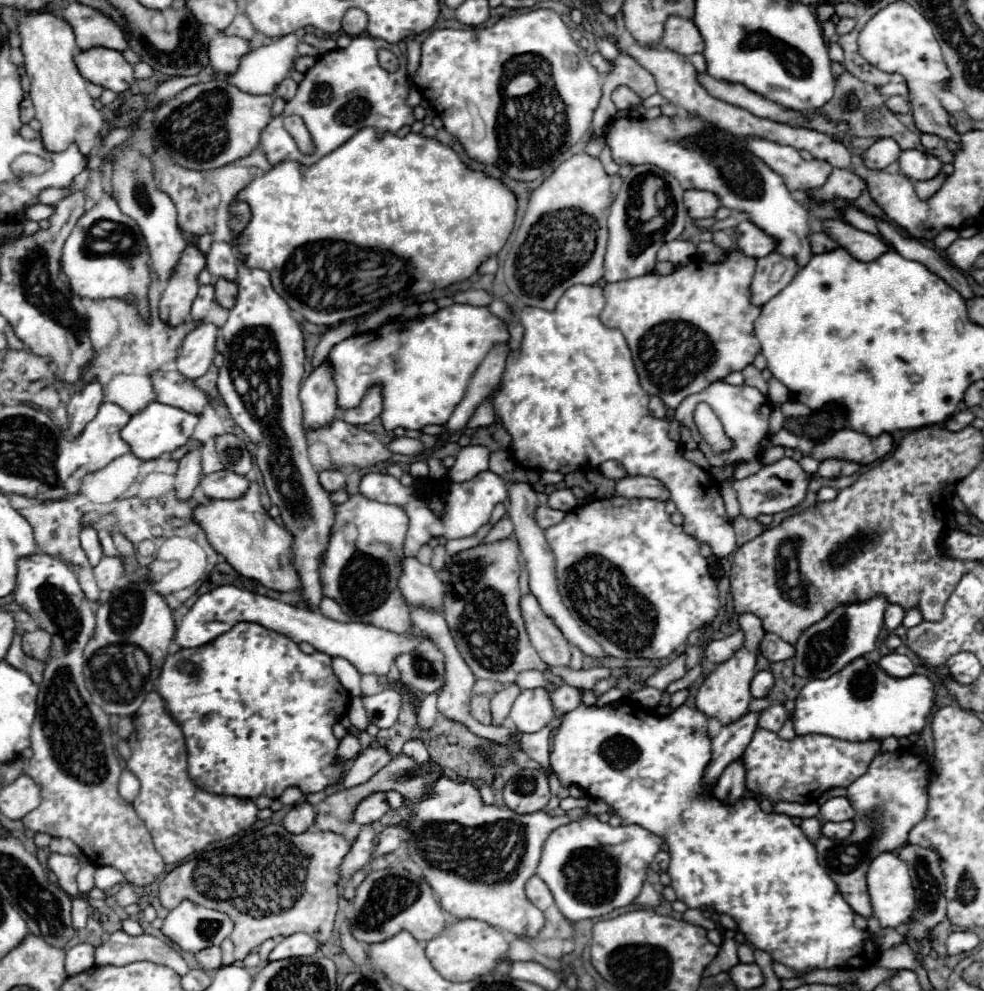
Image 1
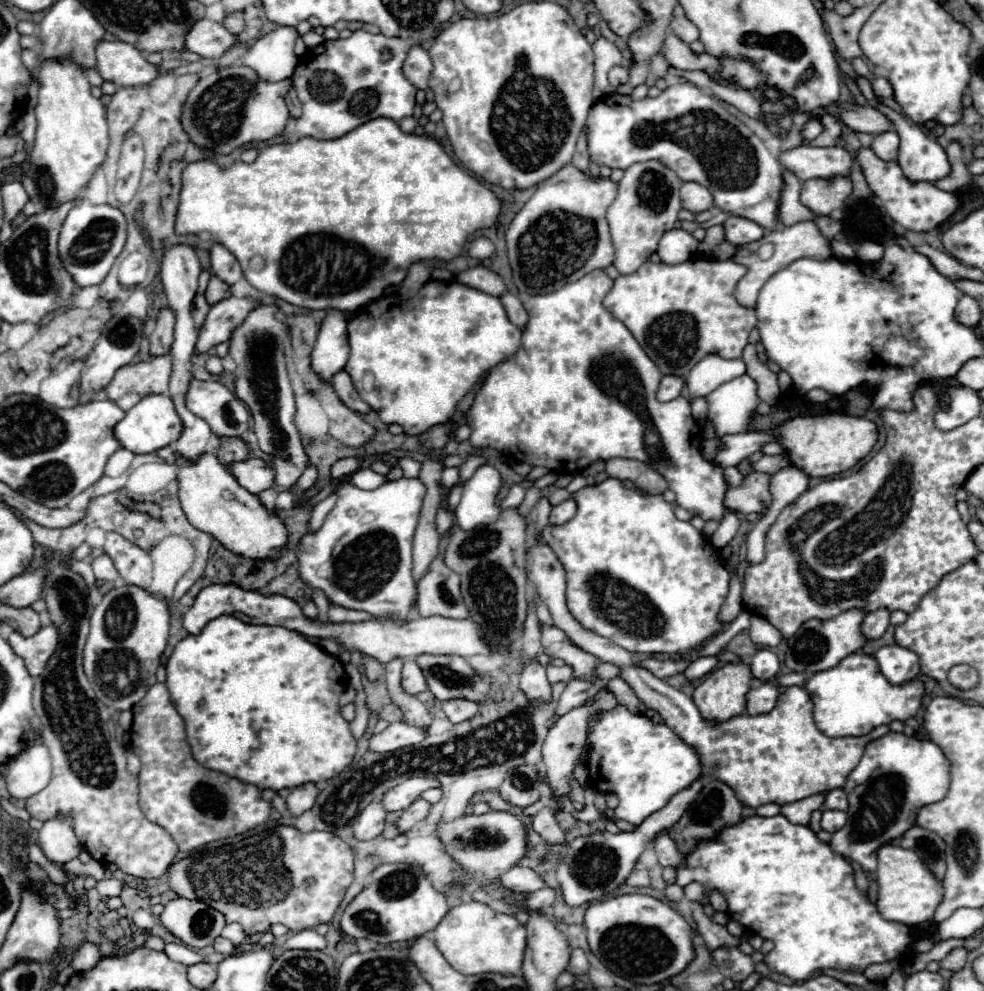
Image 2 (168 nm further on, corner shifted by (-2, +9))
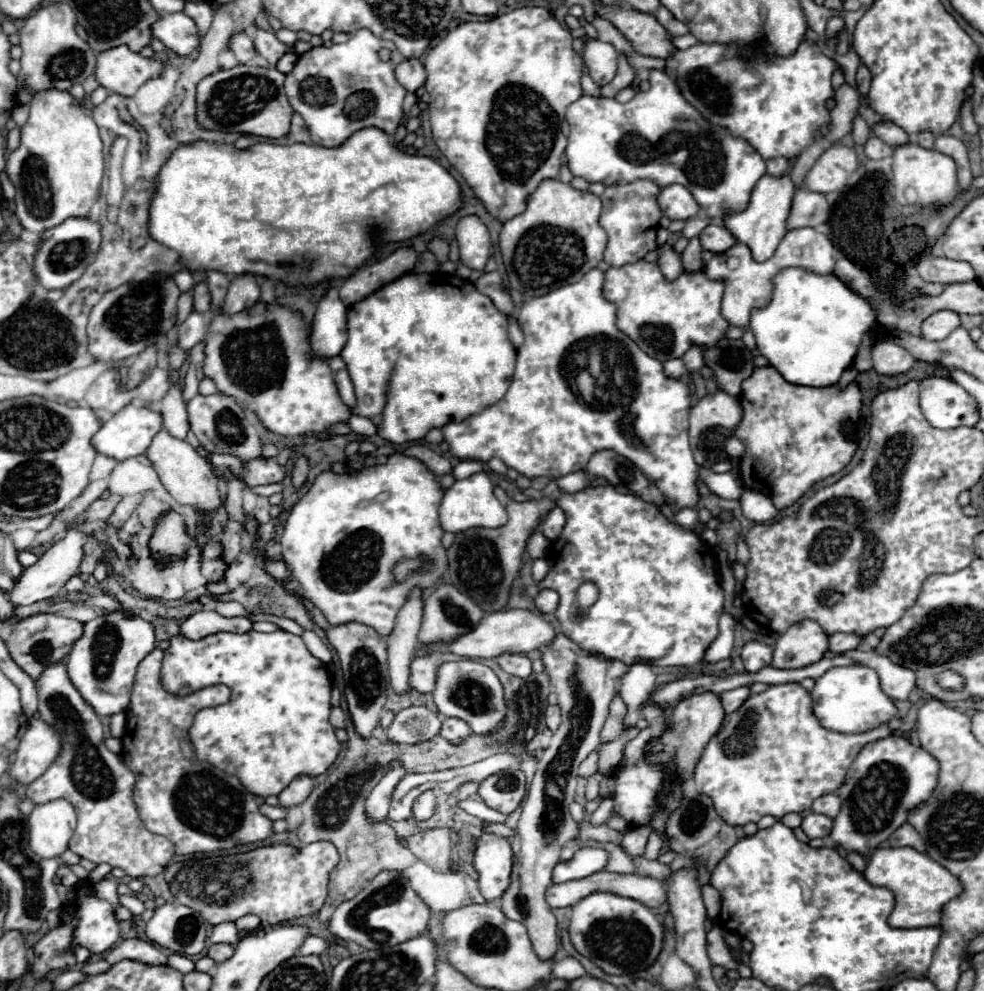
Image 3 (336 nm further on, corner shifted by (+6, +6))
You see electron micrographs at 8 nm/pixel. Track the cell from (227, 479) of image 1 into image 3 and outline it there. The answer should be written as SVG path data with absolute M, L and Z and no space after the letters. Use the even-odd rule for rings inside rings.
M253 459L245 465L243 479L249 487L267 485L267 483L281 483L285 479L285 467L281 467L275 459Z

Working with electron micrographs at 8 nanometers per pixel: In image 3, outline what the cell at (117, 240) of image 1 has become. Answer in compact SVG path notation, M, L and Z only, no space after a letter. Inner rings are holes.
M67 219L61 225L47 229L41 235L39 251L35 255L33 271L37 275L39 285L45 289L65 289L75 279L81 277L85 267L95 259L97 249L101 245L101 227L91 219Z

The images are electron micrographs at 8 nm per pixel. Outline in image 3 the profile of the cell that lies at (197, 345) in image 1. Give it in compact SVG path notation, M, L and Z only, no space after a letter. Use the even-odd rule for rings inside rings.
M237 275L225 297L225 313L239 313L253 307L259 301L259 283L255 275Z

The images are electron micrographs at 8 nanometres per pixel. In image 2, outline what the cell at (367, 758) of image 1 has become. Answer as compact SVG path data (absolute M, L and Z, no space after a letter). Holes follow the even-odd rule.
M395 722L389 724L381 734L373 734L369 740L369 752L377 752L377 754L387 754L405 746L413 746L419 744L427 734L409 726L407 722Z

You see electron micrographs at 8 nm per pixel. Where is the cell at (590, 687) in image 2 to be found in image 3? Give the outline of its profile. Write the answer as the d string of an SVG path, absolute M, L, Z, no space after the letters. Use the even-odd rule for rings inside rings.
M549 705L545 711L545 719L547 719L547 727L551 731L555 731L561 725L561 711L557 705Z

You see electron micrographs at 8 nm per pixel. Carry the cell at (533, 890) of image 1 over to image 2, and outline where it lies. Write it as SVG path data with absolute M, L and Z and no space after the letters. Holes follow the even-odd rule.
M525 866L511 868L509 872L503 874L501 882L513 892L535 892L535 890L545 888L545 880L535 870L525 868Z

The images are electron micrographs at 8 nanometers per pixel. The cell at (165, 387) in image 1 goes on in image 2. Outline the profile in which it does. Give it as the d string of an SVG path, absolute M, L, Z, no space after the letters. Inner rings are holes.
M193 378L185 394L185 406L203 418L217 436L243 436L249 430L247 406L221 382Z

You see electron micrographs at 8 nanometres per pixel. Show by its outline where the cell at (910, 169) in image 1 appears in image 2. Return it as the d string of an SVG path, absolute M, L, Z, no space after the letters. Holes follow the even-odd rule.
M857 76L857 78L855 78L855 82L857 82L859 90L863 92L863 96L867 98L867 104L871 104L873 108L877 108L881 114L885 114L885 116L893 122L895 132L897 132L897 134L899 134L899 138L901 138L901 162L899 162L899 166L903 168L903 174L905 174L909 180L915 180L915 182L917 182L917 180L935 182L935 180L939 180L939 178L947 176L947 174L949 174L949 162L947 162L947 154L945 154L945 150L943 150L935 140L931 140L929 136L925 136L917 124L913 124L913 122L911 122L911 120L907 120L905 116L897 114L895 110L891 110L891 108L889 108L889 106L885 106L883 102L879 102L879 98L873 94L871 82L869 82L867 78Z

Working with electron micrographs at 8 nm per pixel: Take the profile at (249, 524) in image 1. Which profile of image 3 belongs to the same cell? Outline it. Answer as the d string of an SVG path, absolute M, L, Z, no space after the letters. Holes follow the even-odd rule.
M161 429L155 437L149 449L145 451L145 457L155 467L161 483L167 487L167 491L173 495L173 499L181 505L191 505L197 511L215 511L221 505L221 495L217 487L217 475L211 469L211 465L197 455L197 451L183 439L177 439L169 435L165 429Z

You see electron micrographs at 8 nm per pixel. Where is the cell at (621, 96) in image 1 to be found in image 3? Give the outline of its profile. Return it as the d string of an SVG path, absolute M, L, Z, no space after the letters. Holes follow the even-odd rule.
M587 39L583 45L583 63L597 85L607 85L617 71L619 53L611 43L601 39Z

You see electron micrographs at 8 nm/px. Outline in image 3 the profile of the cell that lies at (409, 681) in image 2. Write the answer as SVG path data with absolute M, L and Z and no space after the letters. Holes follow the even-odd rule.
M431 655L413 659L409 685L417 689L419 693L431 693L435 687L435 679L437 679L437 667L439 667L439 661Z

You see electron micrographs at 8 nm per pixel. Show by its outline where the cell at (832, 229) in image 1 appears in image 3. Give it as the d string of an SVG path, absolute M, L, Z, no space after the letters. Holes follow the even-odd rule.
M789 171L783 177L763 175L757 181L757 185L753 187L749 207L745 207L745 211L725 213L721 223L735 237L737 243L745 243L751 249L753 261L765 261L775 253L775 247L779 245L779 241L787 233L785 231L785 221L789 217L793 195L795 195L795 185L793 185L793 181L789 177Z

